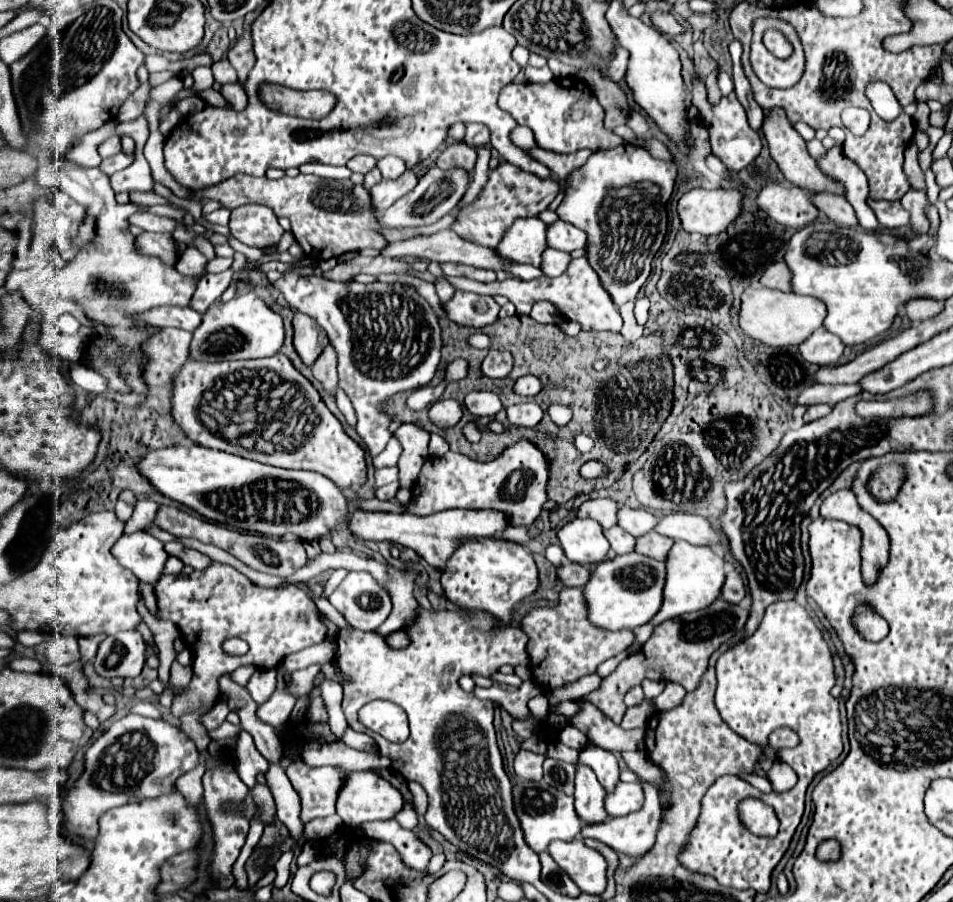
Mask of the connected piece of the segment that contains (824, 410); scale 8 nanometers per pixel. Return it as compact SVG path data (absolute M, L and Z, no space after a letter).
M818 404L818 405L809 407L803 419L806 423L808 423L828 415L831 411L832 409L828 405Z

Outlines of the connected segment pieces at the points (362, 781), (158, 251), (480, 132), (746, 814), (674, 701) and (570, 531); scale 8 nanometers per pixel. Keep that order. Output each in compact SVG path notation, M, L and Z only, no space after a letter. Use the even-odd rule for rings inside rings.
M350 772L346 784L338 796L336 813L341 817L343 827L356 830L358 825L367 820L392 820L404 808L402 794L386 780L374 772Z
M142 232L136 240L134 246L140 254L146 256L158 256L164 264L176 266L180 252L176 248L176 242L172 234L156 234L156 232Z
M470 123L466 126L465 142L470 146L483 146L490 139L490 132L482 123Z
M756 798L742 800L738 804L738 818L752 834L758 834L758 836L776 836L778 834L780 823L776 818L776 812L774 812L774 808L770 808L762 800L756 800ZM760 824L772 826L768 830L770 834L764 834L764 830L760 830Z
M668 682L664 692L654 700L656 702L656 708L658 710L664 710L664 708L674 708L682 702L682 696L686 694L686 690L680 686L680 684L674 684L674 682Z
M574 518L558 528L558 542L568 560L584 566L596 566L606 558L610 544L602 534L602 526L594 520Z

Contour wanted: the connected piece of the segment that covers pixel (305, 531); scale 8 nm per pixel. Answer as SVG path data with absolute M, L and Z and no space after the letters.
M198 444L152 450L140 456L134 466L162 496L188 506L214 524L234 530L268 536L292 532L300 540L316 540L338 526L348 514L348 504L340 488L318 472L266 466Z

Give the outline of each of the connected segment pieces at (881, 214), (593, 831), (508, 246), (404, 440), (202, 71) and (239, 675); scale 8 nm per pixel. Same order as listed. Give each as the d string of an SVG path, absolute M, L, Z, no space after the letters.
M866 200L868 206L874 210L878 222L890 230L908 224L908 212L900 206L900 202L886 202L886 200Z
M644 786L644 806L638 810L638 812L630 812L626 816L612 816L608 820L604 820L602 824L586 824L582 826L582 832L580 836L582 838L594 838L610 848L614 848L616 852L622 852L626 856L632 856L632 858L640 858L642 852L648 852L652 846L654 846L654 840L656 840L656 830L658 830L658 820L660 820L660 800L658 800L658 794L652 786Z
M518 218L502 236L502 240L496 246L496 254L508 262L514 264L532 264L540 266L540 254L546 248L546 224L538 218Z
M402 424L394 432L394 438L398 438L402 446L402 456L398 460L398 482L400 488L412 488L414 480L418 478L418 472L422 468L422 462L428 458L428 440L430 434L414 424Z
M199 66L196 67L193 72L191 73L194 83L194 88L184 88L178 96L174 96L172 98L172 102L168 102L162 110L160 110L160 120L170 112L170 110L174 110L176 108L176 104L180 102L180 100L184 100L186 96L192 96L192 94L196 94L199 91L211 88L212 85L215 83L214 76L212 70L208 66Z
M250 666L238 668L238 670L232 672L232 680L236 680L236 684L240 684L240 686L246 686L248 680L250 680L250 676L252 676L254 672L256 672L256 668L250 668Z

